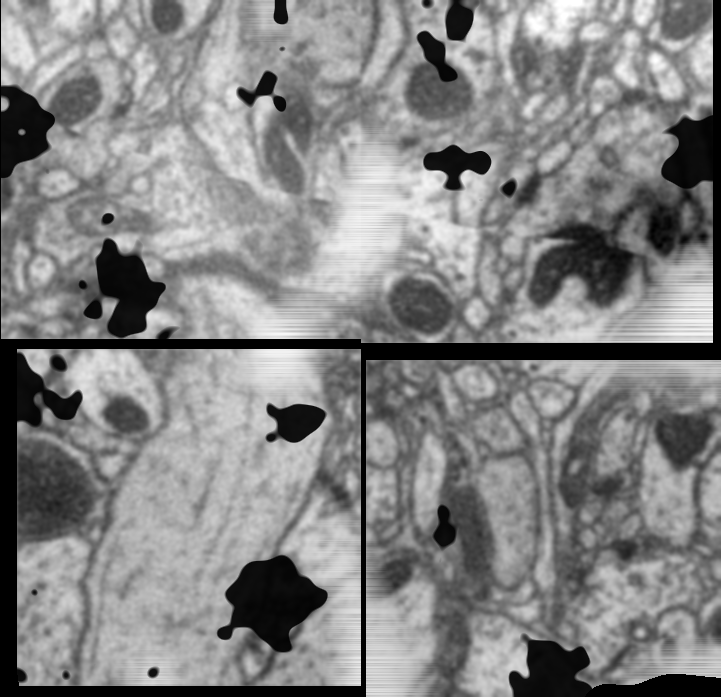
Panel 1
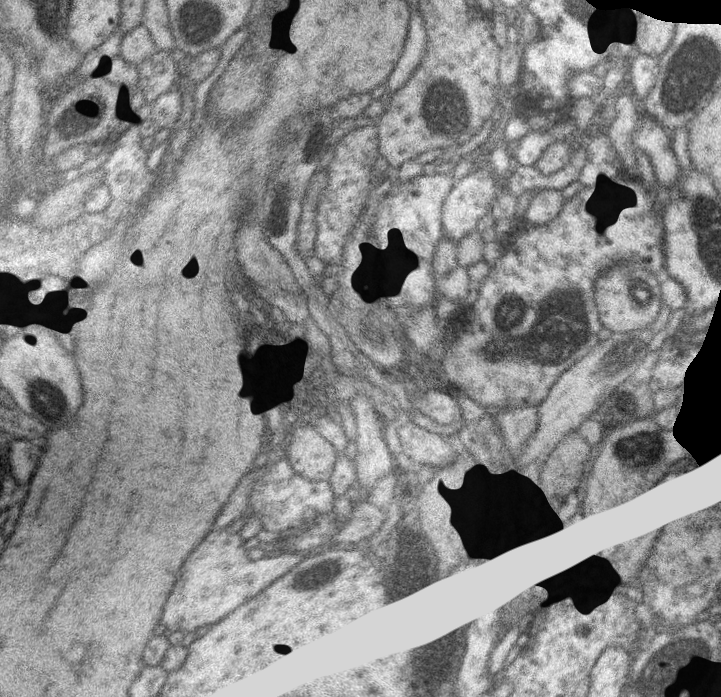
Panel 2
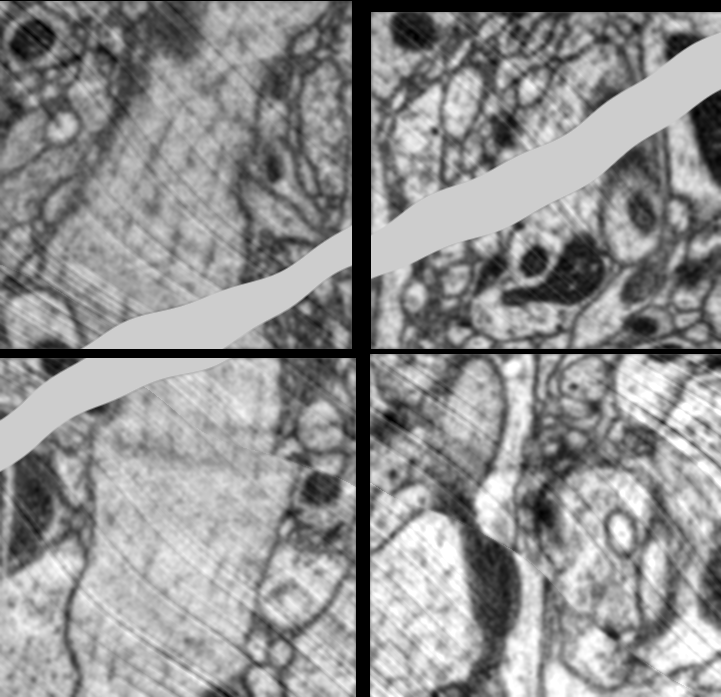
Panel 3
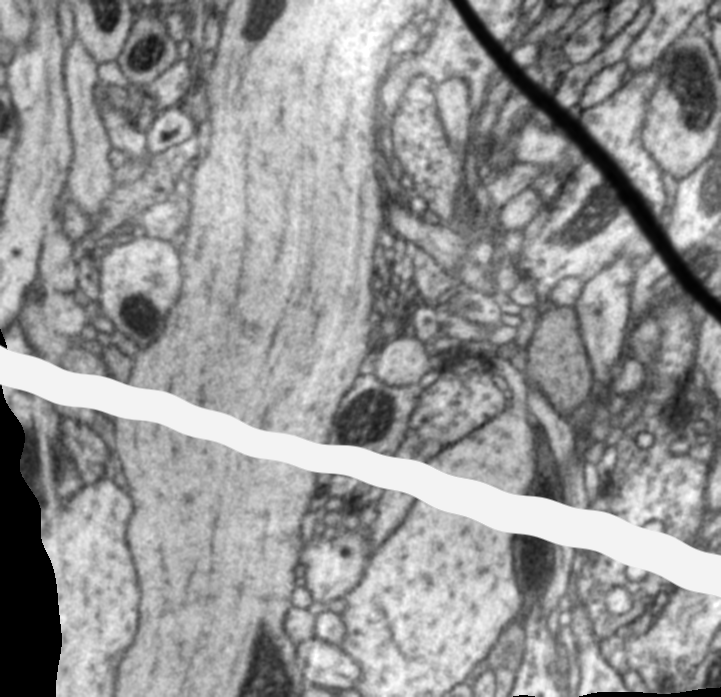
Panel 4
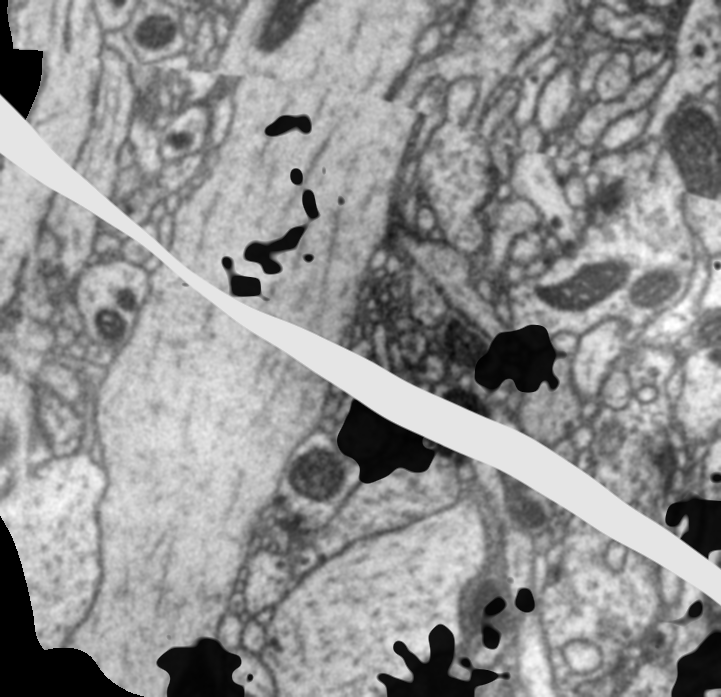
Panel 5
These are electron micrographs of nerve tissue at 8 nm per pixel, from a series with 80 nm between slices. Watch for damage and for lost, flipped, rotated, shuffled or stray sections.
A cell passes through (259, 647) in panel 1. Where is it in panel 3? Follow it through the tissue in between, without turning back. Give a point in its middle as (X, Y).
(264, 680)

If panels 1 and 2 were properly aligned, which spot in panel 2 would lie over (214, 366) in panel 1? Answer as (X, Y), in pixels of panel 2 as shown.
(143, 372)

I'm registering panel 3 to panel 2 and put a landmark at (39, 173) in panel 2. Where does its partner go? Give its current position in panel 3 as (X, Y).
(2, 104)

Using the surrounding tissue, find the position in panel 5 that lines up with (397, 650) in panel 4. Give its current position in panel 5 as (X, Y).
(303, 664)

